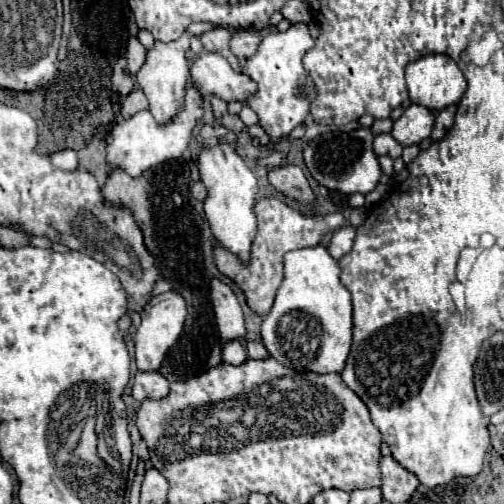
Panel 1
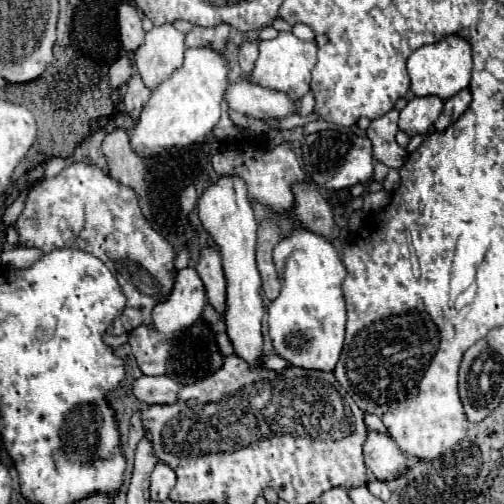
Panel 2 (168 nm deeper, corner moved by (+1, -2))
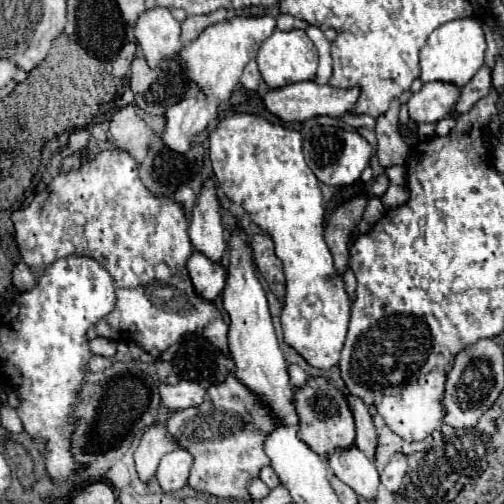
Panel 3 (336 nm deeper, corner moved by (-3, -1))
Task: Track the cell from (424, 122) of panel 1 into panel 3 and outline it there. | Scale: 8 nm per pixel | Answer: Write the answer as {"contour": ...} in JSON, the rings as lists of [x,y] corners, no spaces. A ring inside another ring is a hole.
{"contour":[[[425,82],[419,92],[415,92],[407,106],[409,116],[421,122],[439,122],[449,116],[453,104],[459,100],[461,88],[451,82]]]}

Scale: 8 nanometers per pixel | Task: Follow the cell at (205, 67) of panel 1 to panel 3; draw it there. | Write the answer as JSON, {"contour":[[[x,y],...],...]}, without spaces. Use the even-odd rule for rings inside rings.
{"contour":[[[297,82],[297,84],[289,84],[277,90],[271,90],[263,96],[263,102],[267,106],[269,112],[273,112],[275,116],[279,116],[283,122],[303,122],[315,116],[333,116],[333,118],[341,118],[347,112],[353,110],[357,98],[361,94],[361,88],[335,88],[329,84],[317,84],[317,82]]]}

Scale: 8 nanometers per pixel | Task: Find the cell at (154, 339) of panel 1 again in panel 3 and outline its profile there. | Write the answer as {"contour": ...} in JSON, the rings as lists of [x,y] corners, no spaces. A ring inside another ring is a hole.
{"contour":[[[193,252],[193,256],[187,262],[187,270],[195,290],[207,300],[215,300],[225,288],[225,280],[227,280],[225,264],[209,260],[203,252]]]}

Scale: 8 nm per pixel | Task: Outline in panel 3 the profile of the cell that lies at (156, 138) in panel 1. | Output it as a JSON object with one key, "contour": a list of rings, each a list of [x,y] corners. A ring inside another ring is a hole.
{"contour":[[[233,16],[231,20],[207,26],[189,46],[179,52],[181,62],[187,68],[185,76],[189,84],[183,100],[165,112],[167,128],[161,134],[165,146],[185,154],[191,146],[191,136],[203,132],[213,120],[217,120],[219,106],[229,102],[229,96],[239,84],[245,64],[257,56],[261,42],[271,36],[275,24],[277,20],[273,16]]]}

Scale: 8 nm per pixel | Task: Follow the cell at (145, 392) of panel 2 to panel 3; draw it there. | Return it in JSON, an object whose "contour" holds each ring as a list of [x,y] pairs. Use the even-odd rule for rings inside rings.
{"contour":[[[181,380],[177,386],[161,384],[159,394],[161,394],[163,406],[167,406],[171,410],[183,410],[183,408],[199,406],[203,402],[203,398],[205,398],[205,388],[201,388],[195,382]]]}

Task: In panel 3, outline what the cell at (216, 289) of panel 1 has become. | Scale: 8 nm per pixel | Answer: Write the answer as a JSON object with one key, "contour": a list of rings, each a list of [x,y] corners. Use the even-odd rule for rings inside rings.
{"contour":[[[205,180],[197,202],[191,210],[189,220],[189,238],[195,246],[195,250],[203,252],[207,258],[219,262],[225,254],[227,242],[225,242],[225,228],[221,222],[219,212],[219,200],[215,194],[215,180]]]}

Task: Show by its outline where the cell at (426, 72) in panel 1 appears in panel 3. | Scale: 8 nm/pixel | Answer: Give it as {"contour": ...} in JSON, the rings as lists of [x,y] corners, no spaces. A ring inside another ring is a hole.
{"contour":[[[461,18],[447,22],[439,26],[427,40],[425,48],[421,50],[421,80],[423,82],[451,82],[459,84],[461,88],[467,84],[467,80],[473,78],[473,74],[483,66],[483,56],[485,56],[485,32],[483,32],[483,22],[477,18]]]}

